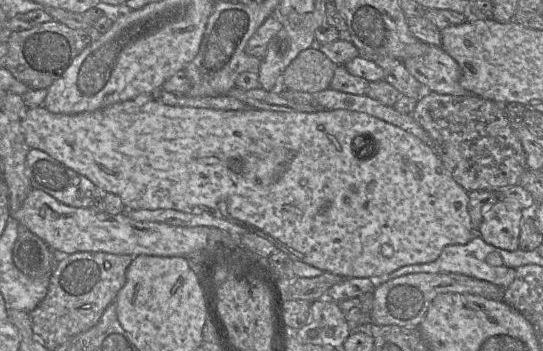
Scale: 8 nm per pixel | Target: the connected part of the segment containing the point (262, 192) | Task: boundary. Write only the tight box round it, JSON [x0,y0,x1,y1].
[22,97,475,280]

